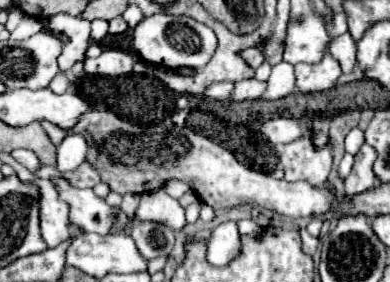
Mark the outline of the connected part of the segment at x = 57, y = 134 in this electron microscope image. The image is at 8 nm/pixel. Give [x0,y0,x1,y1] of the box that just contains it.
[42,121,68,145]

